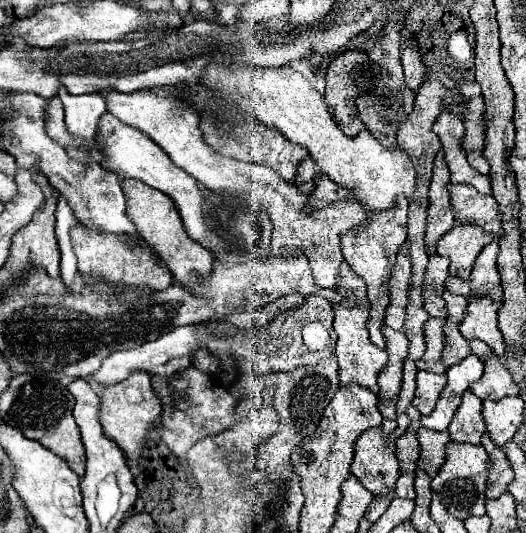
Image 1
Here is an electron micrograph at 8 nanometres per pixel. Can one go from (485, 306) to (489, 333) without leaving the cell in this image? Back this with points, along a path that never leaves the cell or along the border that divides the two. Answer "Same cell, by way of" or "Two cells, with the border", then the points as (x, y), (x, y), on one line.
Same cell, by way of (481, 319)

